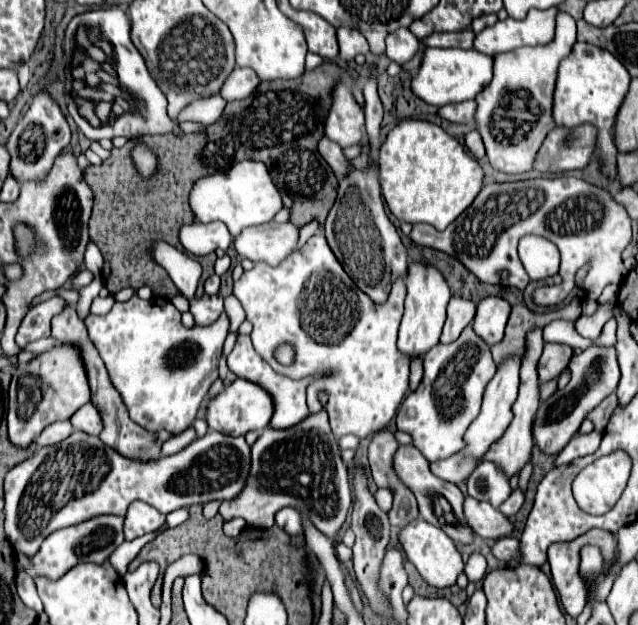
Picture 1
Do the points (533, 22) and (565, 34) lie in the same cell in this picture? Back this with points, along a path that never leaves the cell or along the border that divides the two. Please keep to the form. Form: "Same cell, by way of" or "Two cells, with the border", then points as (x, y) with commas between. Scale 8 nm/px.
Two cells, with the border (493, 57), (497, 54), (510, 52), (525, 46), (544, 46), (551, 43), (555, 37), (556, 17), (560, 11)

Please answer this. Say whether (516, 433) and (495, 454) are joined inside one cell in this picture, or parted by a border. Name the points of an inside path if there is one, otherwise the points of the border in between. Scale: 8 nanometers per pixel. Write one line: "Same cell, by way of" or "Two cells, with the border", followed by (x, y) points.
Same cell, by way of (505, 444)

